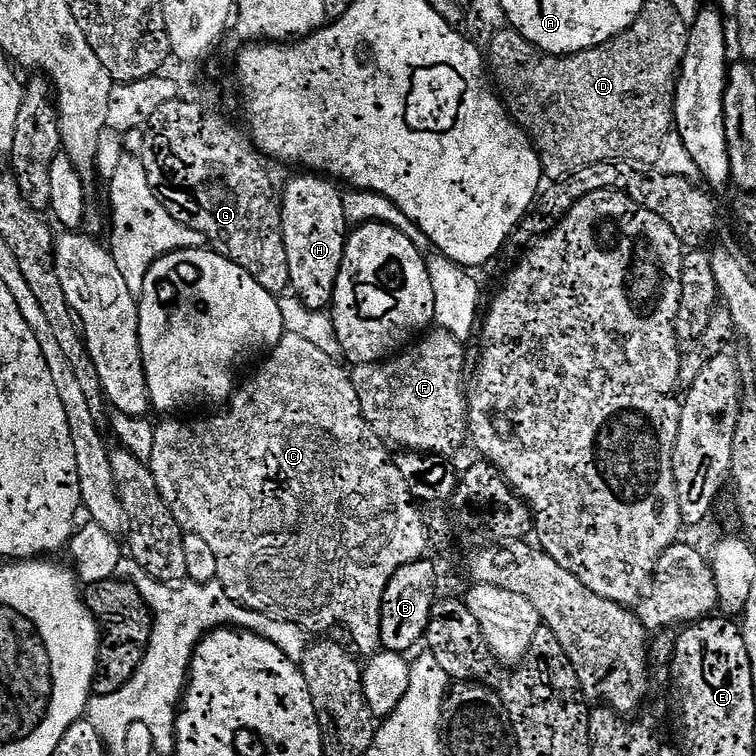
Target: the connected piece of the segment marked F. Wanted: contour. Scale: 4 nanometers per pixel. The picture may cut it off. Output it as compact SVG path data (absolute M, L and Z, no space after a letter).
M409 347L383 362L358 364L351 369L350 375L354 390L358 390L358 402L364 421L375 430L381 440L389 445L397 444L397 449L400 450L429 454L449 454L466 440L466 388L465 385L460 385L464 352L460 349L463 347L452 347L456 348Z

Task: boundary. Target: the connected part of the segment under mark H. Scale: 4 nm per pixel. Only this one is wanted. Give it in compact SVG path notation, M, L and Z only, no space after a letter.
M296 174L279 197L282 242L286 242L286 266L290 270L288 282L291 291L296 291L297 298L312 312L331 305L338 282L344 242L350 231L342 214L343 201L341 189L319 174Z

